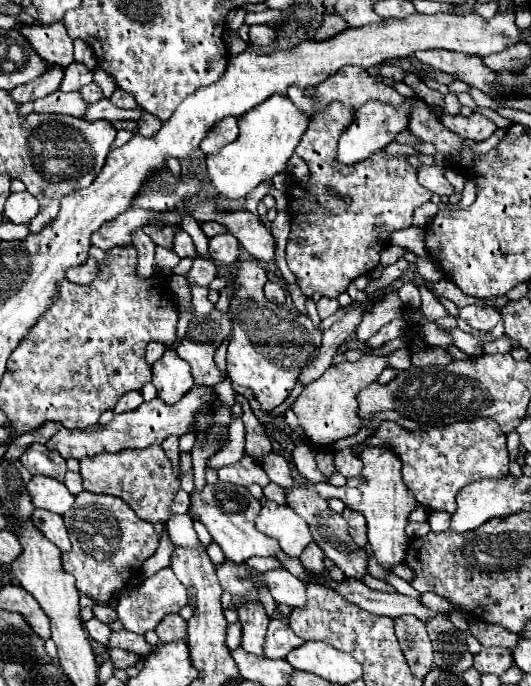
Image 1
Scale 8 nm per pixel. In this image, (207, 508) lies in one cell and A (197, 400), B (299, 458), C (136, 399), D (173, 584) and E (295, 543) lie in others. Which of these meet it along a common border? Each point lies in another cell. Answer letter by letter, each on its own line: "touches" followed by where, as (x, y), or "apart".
A: apart
B: apart
C: apart
D: apart
E: touches (266, 533)

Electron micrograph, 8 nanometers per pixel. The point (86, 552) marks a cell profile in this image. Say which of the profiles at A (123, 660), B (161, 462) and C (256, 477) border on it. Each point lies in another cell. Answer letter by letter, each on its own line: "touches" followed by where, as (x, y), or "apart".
A: apart
B: touches (123, 501)
C: apart

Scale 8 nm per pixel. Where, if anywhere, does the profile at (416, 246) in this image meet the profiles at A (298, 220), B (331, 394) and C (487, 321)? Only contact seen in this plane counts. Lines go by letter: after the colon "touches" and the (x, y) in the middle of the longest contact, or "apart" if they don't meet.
A: touches (395, 230)
B: apart
C: apart

